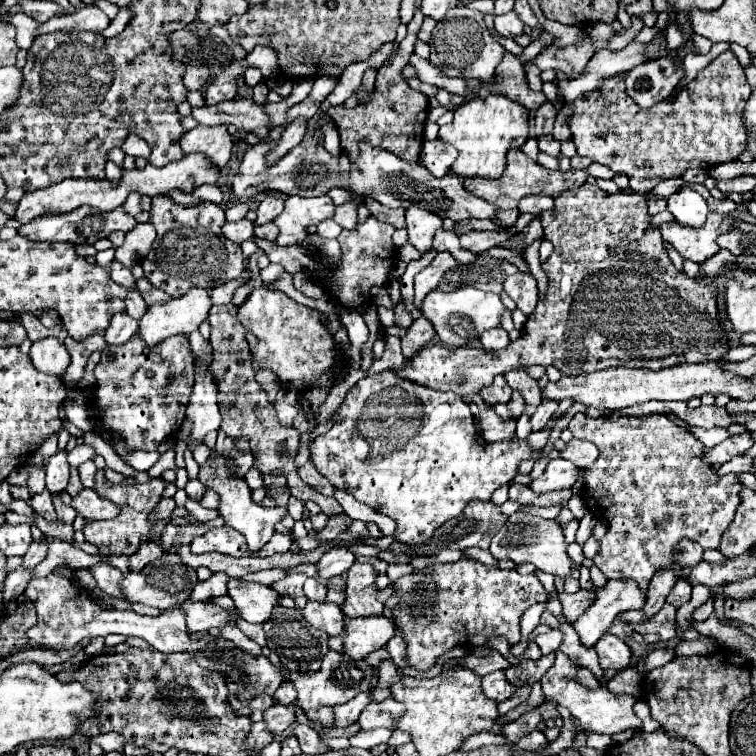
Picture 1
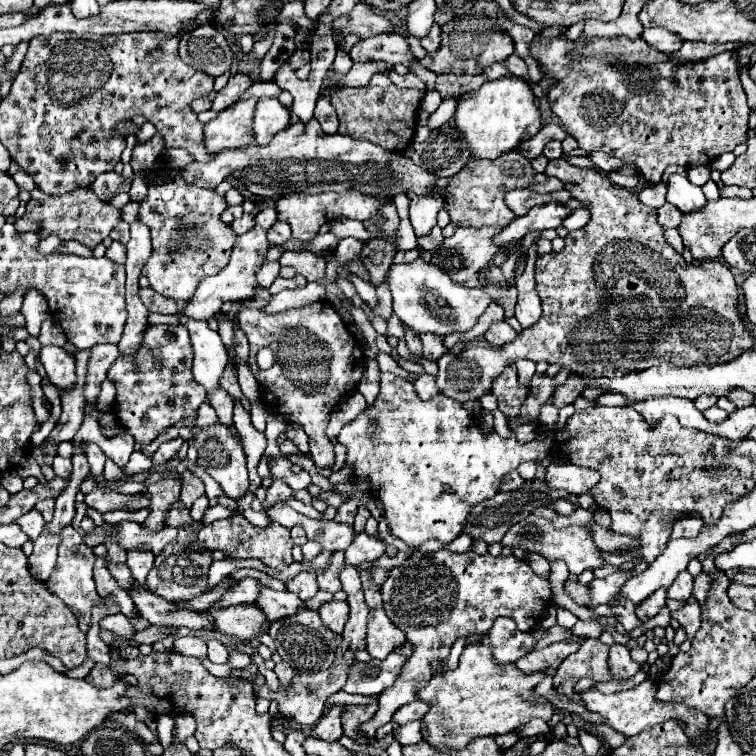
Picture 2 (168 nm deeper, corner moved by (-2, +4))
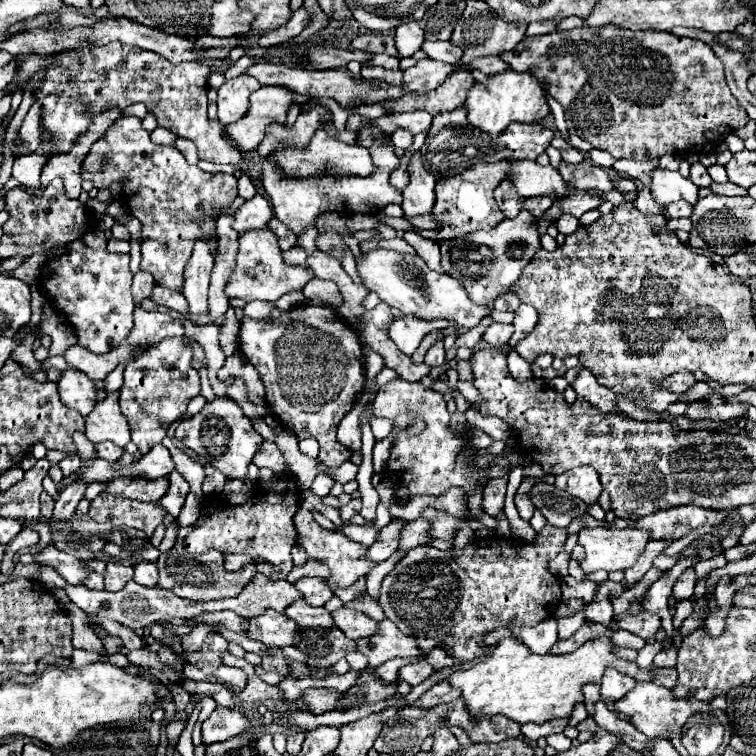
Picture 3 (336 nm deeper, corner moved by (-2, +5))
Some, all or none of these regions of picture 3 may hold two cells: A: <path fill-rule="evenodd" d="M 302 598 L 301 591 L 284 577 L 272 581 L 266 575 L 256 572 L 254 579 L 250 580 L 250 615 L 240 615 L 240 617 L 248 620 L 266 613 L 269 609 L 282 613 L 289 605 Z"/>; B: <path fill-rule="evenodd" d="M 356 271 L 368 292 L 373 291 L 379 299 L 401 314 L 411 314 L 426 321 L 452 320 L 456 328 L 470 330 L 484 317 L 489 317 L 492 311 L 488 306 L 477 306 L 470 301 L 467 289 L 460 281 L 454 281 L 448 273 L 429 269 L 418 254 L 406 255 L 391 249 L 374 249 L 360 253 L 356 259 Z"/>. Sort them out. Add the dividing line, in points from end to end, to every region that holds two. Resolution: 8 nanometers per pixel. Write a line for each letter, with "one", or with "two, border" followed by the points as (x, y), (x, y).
A: one
B: one

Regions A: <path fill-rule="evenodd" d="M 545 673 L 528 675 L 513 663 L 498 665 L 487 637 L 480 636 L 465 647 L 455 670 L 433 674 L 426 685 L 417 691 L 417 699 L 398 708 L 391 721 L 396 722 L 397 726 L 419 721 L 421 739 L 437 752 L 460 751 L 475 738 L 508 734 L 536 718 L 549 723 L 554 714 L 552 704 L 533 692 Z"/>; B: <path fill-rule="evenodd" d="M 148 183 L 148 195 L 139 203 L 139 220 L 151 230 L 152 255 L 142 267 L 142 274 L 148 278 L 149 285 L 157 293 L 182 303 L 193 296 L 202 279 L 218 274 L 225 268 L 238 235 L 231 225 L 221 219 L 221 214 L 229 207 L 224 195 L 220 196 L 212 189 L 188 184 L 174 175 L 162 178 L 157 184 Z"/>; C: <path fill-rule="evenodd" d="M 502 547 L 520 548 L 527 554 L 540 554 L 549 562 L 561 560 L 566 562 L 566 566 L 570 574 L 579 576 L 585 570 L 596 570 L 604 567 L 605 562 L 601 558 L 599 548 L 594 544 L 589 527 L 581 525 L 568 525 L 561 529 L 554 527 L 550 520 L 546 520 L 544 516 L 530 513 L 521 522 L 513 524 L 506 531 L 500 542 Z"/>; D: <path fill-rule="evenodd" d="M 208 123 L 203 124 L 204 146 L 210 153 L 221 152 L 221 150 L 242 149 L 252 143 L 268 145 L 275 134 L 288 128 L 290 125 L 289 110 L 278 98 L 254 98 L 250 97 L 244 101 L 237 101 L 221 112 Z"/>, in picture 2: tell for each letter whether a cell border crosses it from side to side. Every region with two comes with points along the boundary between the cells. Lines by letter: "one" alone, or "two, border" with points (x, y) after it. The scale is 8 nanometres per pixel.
A: two, border (417, 699), (421, 699), (429, 706), (427, 711), (418, 720)
B: one
C: one
D: two, border (257, 99), (251, 119), (251, 131), (255, 142)

